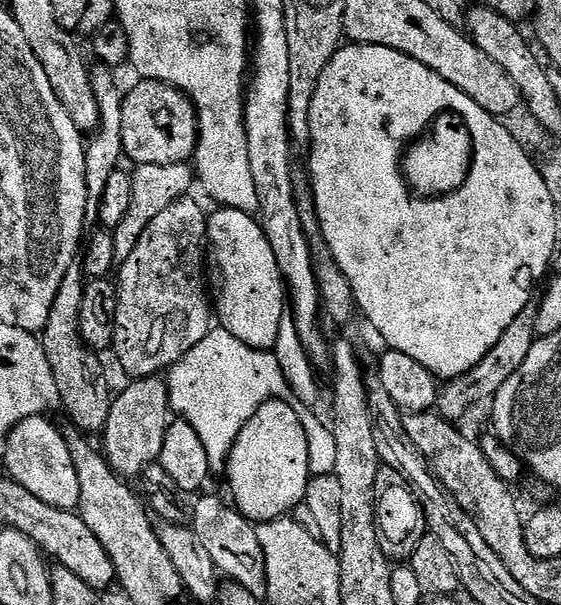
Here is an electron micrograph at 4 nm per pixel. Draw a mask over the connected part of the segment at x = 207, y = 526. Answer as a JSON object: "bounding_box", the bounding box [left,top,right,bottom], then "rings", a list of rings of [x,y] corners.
{"bounding_box":[191,495,265,588],"rings":[[[202,495],[198,504],[191,508],[191,526],[203,538],[203,546],[211,553],[218,573],[225,572],[236,583],[244,588],[253,588],[260,585],[265,579],[265,554],[261,548],[261,542],[257,537],[254,521],[238,512],[232,503],[220,500],[217,496]]]}

